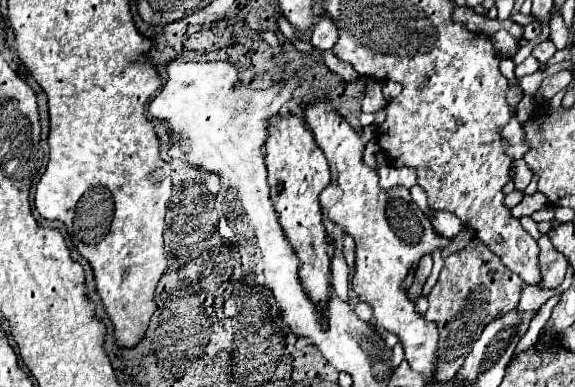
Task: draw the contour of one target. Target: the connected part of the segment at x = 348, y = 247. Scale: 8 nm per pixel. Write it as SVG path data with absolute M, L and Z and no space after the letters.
M345 234L343 238L343 256L347 260L347 266L353 268L353 260L355 260L355 242Z

